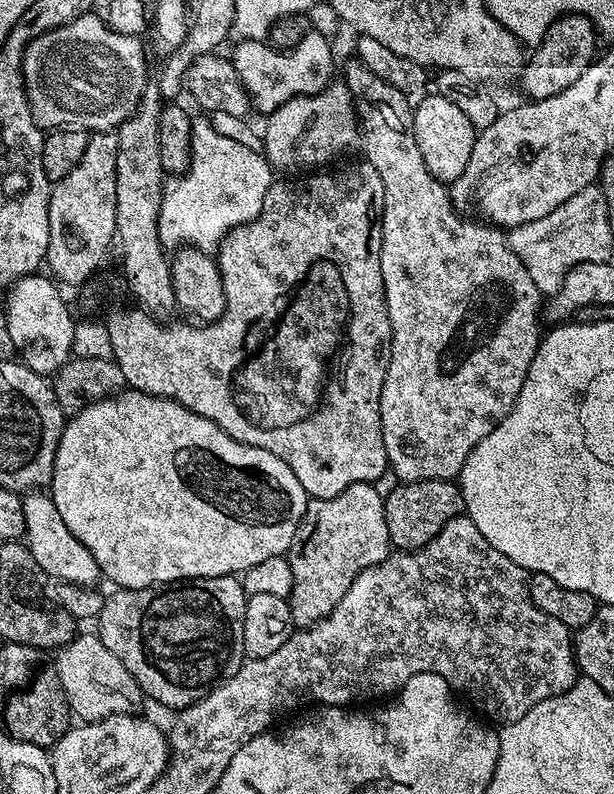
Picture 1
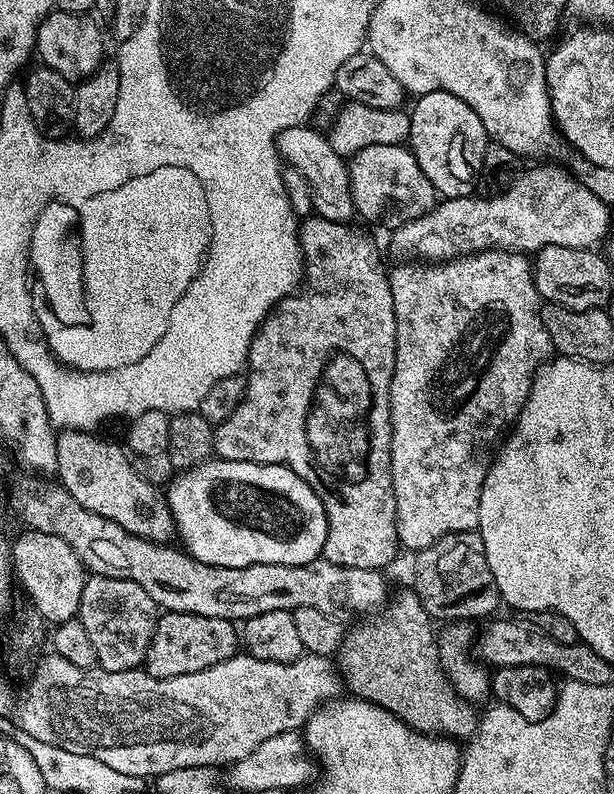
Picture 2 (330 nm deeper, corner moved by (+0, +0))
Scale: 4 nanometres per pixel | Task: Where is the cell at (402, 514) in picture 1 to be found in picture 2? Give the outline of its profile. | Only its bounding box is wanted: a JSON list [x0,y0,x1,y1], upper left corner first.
[414,531,501,621]

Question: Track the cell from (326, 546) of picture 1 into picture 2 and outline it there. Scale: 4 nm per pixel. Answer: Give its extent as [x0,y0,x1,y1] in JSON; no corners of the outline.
[334,591,478,742]

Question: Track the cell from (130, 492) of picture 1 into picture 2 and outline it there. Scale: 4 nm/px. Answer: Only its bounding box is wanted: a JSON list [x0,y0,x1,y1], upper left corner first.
[166,458,328,568]

